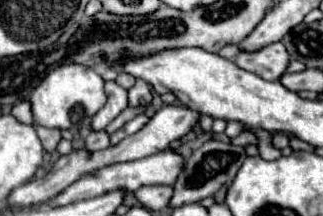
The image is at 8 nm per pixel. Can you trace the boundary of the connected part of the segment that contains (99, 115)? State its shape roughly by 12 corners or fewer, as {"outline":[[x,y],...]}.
{"outline":[[105,81],[107,103],[93,115],[93,131],[105,129],[127,107],[127,91]]}

